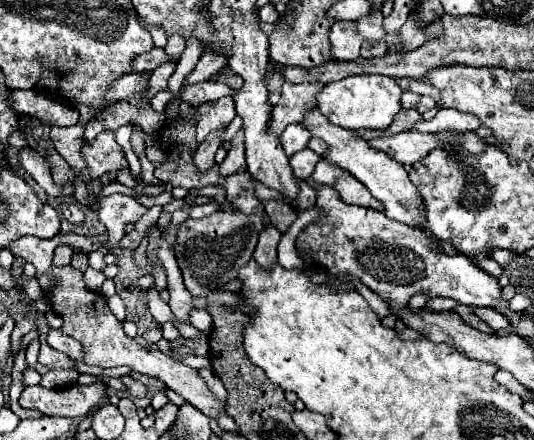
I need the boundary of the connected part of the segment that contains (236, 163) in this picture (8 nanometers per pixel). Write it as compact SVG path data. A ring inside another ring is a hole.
M241 130L237 132L237 136L231 140L231 148L227 152L227 158L223 160L223 164L219 164L219 176L231 176L235 172L239 172L245 166L245 148L243 148L243 134Z

